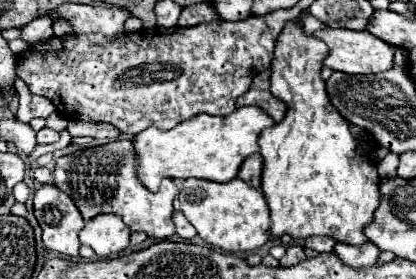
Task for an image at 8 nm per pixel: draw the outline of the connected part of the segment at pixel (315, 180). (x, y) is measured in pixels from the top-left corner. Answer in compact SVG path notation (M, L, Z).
M292 20L278 36L270 92L288 104L288 112L282 122L264 130L258 138L266 164L262 192L270 208L270 234L274 238L290 234L304 240L306 236L320 234L336 242L362 246L370 242L364 228L374 220L374 212L382 202L380 176L372 162L354 156L354 138L348 122L328 100L324 80L320 78L326 54L326 44L306 36Z

